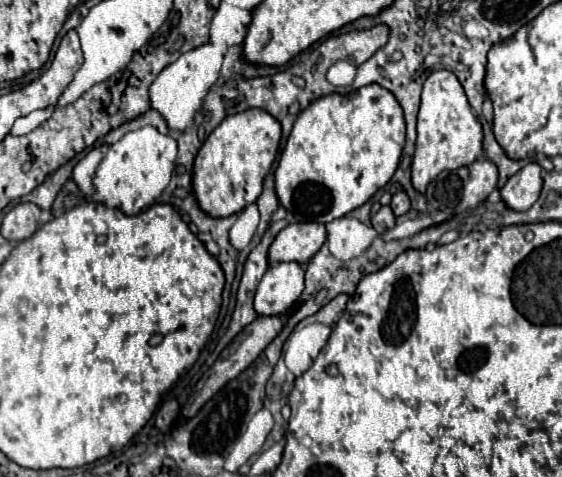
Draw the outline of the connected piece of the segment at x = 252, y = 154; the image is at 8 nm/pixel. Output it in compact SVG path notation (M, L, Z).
M247 109L223 119L203 141L193 163L193 195L209 217L229 217L257 201L263 177L271 169L281 139L281 125L263 109Z

